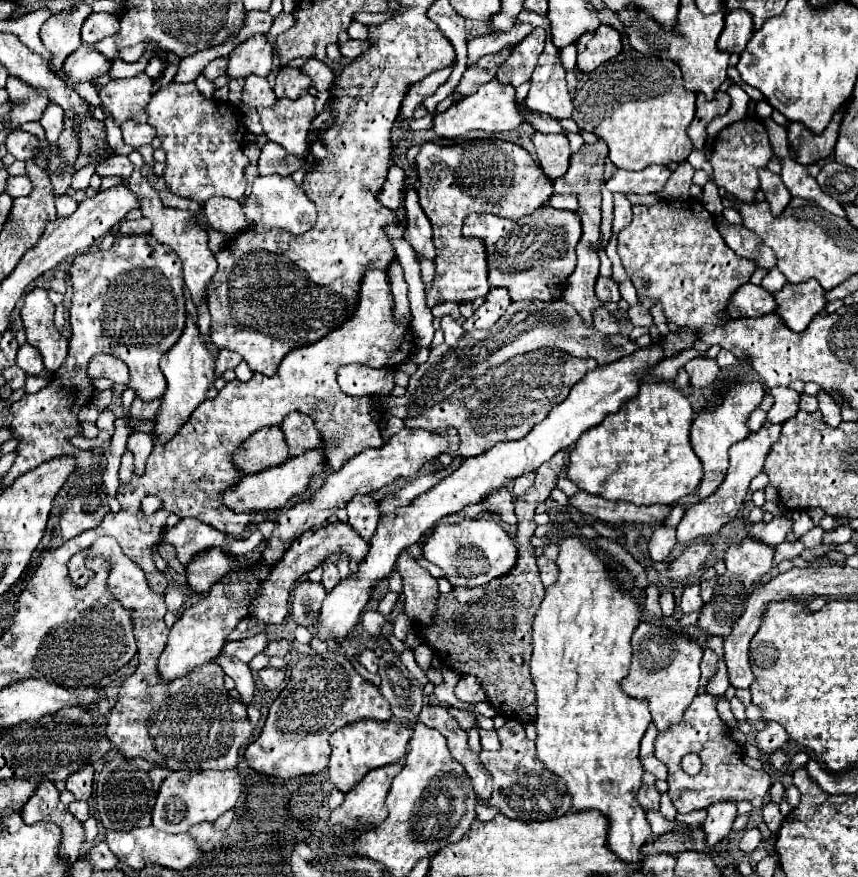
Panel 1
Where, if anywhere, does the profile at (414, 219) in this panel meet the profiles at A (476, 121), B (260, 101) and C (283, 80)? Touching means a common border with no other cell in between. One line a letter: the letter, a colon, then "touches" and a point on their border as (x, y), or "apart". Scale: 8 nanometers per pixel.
A: apart
B: apart
C: apart

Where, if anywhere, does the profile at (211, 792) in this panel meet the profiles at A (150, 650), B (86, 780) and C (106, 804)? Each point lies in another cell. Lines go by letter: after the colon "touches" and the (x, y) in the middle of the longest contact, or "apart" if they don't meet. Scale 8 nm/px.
A: touches (203, 770)
B: apart
C: touches (156, 797)

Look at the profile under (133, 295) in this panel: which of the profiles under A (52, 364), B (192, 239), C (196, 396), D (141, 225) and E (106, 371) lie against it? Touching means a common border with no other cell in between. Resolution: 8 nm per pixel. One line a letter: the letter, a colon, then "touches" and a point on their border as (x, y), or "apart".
A: touches (64, 358)
B: touches (174, 251)
C: touches (167, 351)
D: touches (134, 234)
E: touches (92, 358)

